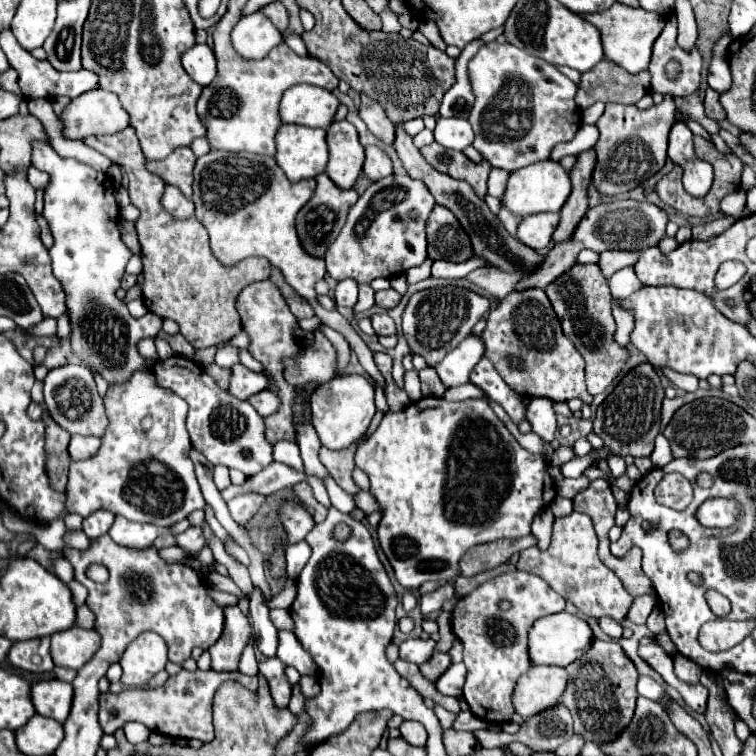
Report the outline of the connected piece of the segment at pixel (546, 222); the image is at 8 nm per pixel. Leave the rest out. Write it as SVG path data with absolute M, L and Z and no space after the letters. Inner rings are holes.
M539 213L525 217L519 223L517 239L531 249L543 249L549 245L557 223L559 223L559 213Z

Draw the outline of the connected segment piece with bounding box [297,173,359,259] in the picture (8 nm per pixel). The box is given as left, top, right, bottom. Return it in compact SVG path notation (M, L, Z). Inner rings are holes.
M321 173L319 177L315 177L315 181L317 181L317 187L315 187L313 197L297 213L297 235L301 239L303 249L309 255L313 255L317 259L323 259L327 247L333 241L333 237L337 237L341 233L341 229L345 225L345 219L347 219L347 213L349 213L351 205L357 201L359 195L353 189L347 189L347 191L339 189L325 173ZM333 225L335 225L335 233L333 233Z

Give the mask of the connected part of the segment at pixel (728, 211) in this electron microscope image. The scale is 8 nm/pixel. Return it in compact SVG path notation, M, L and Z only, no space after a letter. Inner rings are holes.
M737 189L735 193L729 193L729 195L723 197L723 201L721 201L721 213L723 213L723 215L739 217L739 213L741 213L743 207L745 207L745 191L743 191L743 189Z

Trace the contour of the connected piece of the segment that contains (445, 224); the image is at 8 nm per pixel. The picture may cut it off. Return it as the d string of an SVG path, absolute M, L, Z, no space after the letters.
M435 205L427 219L427 253L433 259L449 261L467 261L473 257L467 233L463 233L457 217L441 205Z

